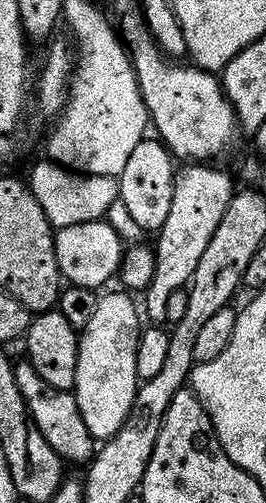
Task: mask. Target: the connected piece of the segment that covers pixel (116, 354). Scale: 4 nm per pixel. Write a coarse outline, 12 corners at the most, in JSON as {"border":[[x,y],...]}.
{"border":[[103,291],[78,337],[72,389],[105,442],[138,393],[140,308]]}

